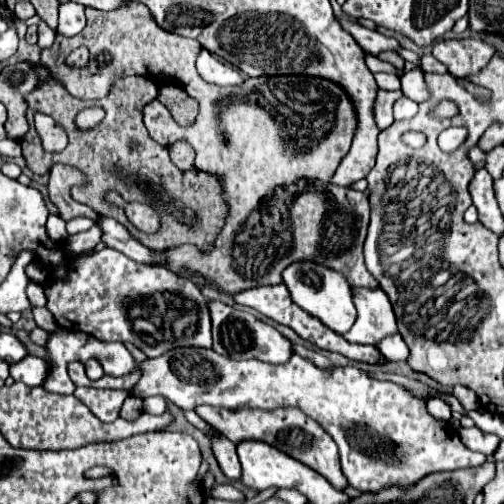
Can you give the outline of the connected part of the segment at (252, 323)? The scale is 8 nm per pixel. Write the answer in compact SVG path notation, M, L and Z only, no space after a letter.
M209 301L209 311L213 319L213 349L219 355L233 357L233 359L259 359L265 363L281 365L287 363L293 357L293 343L283 337L273 325L267 325L253 317L251 313L239 311L231 305L225 305L221 301Z

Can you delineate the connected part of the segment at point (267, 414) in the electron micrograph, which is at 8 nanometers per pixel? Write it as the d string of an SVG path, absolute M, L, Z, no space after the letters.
M203 405L203 407L197 407L197 415L203 417L213 427L217 427L221 433L225 433L227 439L231 439L235 443L241 443L245 439L247 441L257 439L257 441L269 443L269 445L277 447L279 451L291 455L293 459L305 463L307 467L315 469L317 473L321 473L335 489L343 491L349 487L349 481L345 481L345 477L341 473L341 463L339 463L339 453L337 453L335 441L323 431L323 427L319 423L315 423L313 419L303 415L299 409L281 407L281 409L273 409L273 411L263 411L263 409L229 411L229 409Z

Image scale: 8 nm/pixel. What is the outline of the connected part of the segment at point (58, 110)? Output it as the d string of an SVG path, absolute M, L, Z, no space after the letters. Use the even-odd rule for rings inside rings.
M39 69L41 85L27 95L27 119L29 119L29 133L21 139L23 157L27 159L27 165L35 173L47 173L53 163L65 163L81 169L89 183L85 187L73 187L71 197L79 203L89 205L103 217L113 217L119 223L123 223L143 245L151 249L169 249L173 245L197 245L203 253L213 249L213 241L217 239L217 233L225 227L225 217L229 215L229 207L225 205L225 191L221 189L221 177L213 177L213 173L205 173L199 169L181 171L177 165L173 165L169 151L155 143L143 121L141 121L141 107L157 97L157 83L149 77L123 77L117 83L113 83L109 95L101 101L81 101L69 95L53 77ZM99 105L105 109L105 119L95 125L93 129L79 129L75 123L75 117L81 109ZM41 111L45 115L51 115L59 127L69 137L69 145L61 153L47 153L41 145L41 137L33 125L35 113ZM109 191L117 191L123 201L141 201L147 205L153 205L153 209L161 215L161 229L155 235L147 235L139 231L135 225L131 225L125 217L123 207L111 205L105 195Z

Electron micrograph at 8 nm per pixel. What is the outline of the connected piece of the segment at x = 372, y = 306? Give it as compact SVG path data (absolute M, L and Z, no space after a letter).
M353 289L353 303L359 315L351 331L343 335L347 341L377 345L383 337L397 333L393 307L381 289Z

